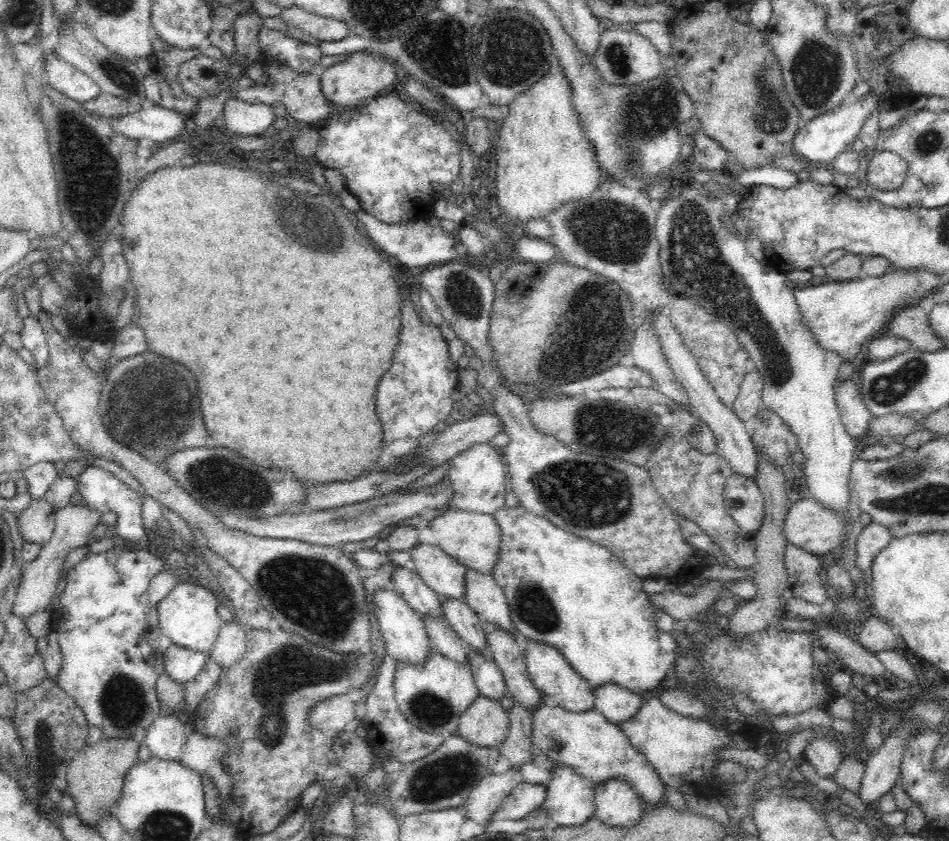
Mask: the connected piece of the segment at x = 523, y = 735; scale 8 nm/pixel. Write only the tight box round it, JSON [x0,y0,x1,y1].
[498,701,533,766]

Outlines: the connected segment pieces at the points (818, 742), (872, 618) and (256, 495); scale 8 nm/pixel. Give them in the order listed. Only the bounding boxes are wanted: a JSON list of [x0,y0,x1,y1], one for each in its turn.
[[803,731,843,777],[858,614,897,651],[158,444,307,517]]

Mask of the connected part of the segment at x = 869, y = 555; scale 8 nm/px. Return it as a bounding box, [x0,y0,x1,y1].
[855,520,892,572]

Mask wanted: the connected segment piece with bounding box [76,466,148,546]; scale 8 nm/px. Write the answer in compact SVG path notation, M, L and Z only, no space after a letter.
M87 466L76 481L77 491L81 494L84 505L98 511L100 515L106 514L106 512L112 512L116 515L115 538L136 546L144 545L147 542L148 536L144 530L142 516L143 499L136 491L118 480L114 474L96 466Z

